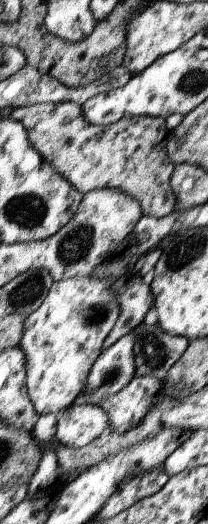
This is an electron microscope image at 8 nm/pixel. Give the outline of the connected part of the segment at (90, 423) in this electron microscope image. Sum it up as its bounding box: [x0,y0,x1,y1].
[56,404,109,448]

